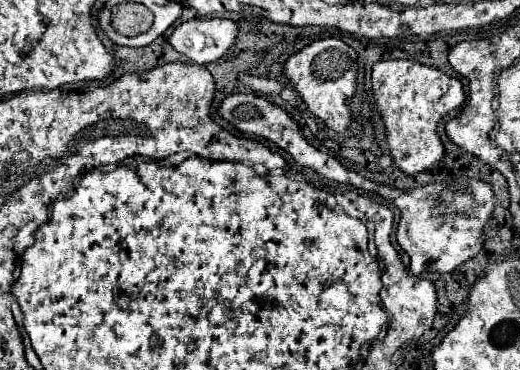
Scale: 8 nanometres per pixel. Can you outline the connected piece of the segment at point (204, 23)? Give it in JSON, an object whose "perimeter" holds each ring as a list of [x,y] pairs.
{"perimeter":[[[191,19],[175,27],[169,43],[197,65],[223,57],[237,39],[239,25],[231,19]]]}

